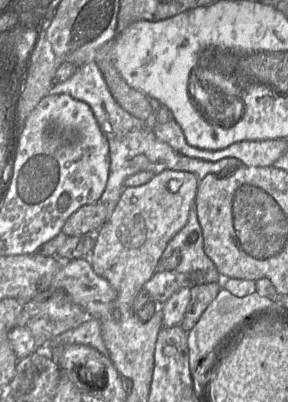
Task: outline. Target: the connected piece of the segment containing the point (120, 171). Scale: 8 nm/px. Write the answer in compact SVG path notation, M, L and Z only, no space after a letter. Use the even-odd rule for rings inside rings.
M94 62L84 64L66 81L55 83L50 94L66 94L75 100L90 106L98 125L109 144L110 172L107 186L100 202L107 210L107 218L114 211L124 190L125 181L131 175L140 171L151 171L154 175L166 169L186 171L196 175L199 179L208 174L217 174L227 167L244 165L239 159L226 157L218 161L206 161L188 157L174 150L169 144L159 140L146 122L125 111L111 94L106 81Z

